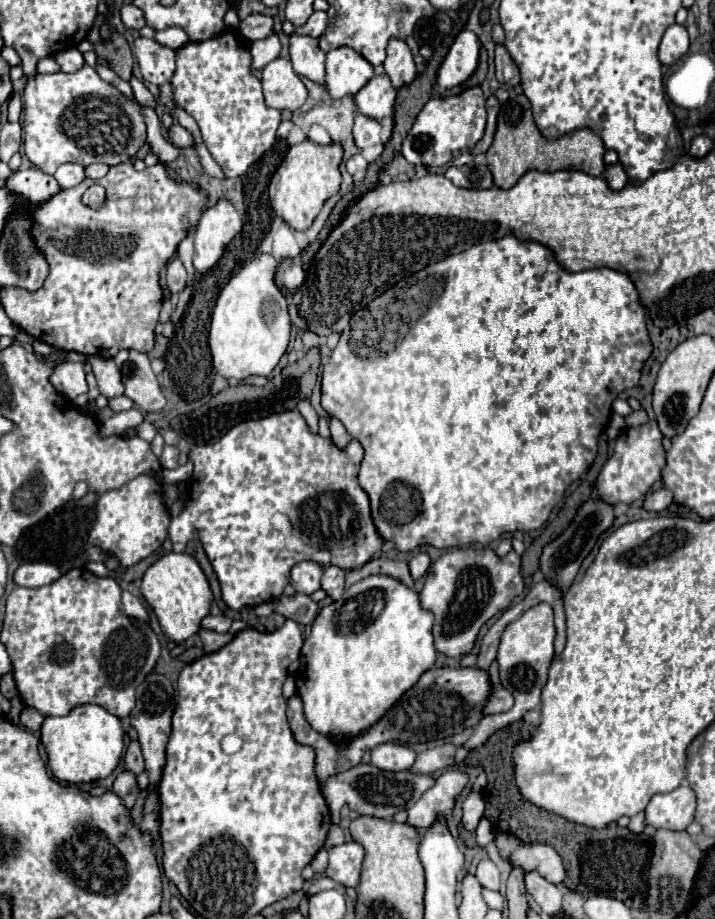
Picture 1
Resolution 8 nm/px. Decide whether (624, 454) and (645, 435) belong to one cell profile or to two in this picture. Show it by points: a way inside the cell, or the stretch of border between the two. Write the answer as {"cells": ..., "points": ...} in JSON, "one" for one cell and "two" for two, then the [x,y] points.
{"cells":"one","points":[[637,446]]}

